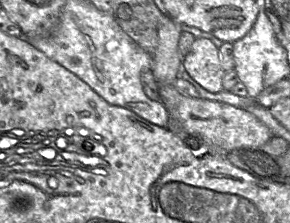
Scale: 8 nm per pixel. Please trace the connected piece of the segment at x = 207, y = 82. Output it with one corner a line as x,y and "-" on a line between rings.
196,38
189,52
182,59
182,70
211,93
223,89
222,78
225,71
222,68
219,48
205,38

